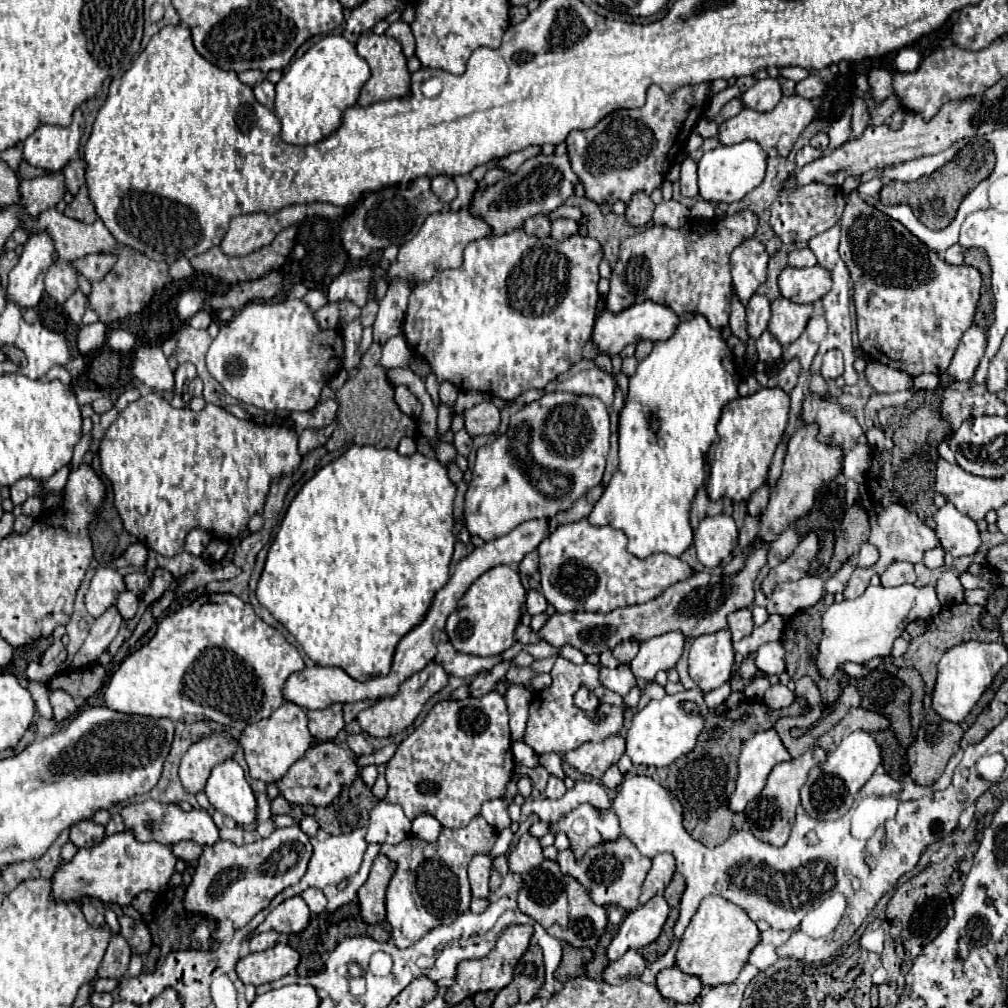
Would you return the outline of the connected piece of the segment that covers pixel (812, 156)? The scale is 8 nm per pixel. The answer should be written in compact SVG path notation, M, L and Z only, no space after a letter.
M806 145L806 147L802 147L802 149L796 153L796 165L798 165L798 167L804 167L804 165L816 161L818 157L822 157L822 151Z

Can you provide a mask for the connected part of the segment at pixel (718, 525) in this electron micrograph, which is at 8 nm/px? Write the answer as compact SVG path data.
M724 513L702 519L698 529L694 531L694 547L698 553L698 561L708 569L714 569L724 559L728 559L736 543L738 543L736 523L730 515Z

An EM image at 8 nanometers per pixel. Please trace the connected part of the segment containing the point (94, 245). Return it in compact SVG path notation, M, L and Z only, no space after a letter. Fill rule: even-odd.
M46 209L46 211L42 211L42 215L38 215L38 219L24 217L22 225L26 229L30 229L32 233L40 231L40 229L46 229L54 239L56 255L62 261L74 261L74 259L80 259L80 257L92 255L92 253L112 253L112 255L116 255L120 251L120 245L116 243L116 239L112 237L112 233L104 227L104 223L100 219L96 219L94 223L88 225L88 223L82 223L82 221L70 219L70 217L62 215L62 213L58 213L56 209Z

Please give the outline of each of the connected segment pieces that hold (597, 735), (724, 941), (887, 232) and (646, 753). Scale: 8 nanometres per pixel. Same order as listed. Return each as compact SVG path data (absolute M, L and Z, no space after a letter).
M558 655L550 675L552 675L552 685L538 691L532 697L528 727L524 733L524 743L530 745L538 755L548 753L548 751L564 755L564 753L580 747L586 741L602 741L608 735L614 735L622 729L622 721L624 721L622 707L602 703L596 711L582 711L572 701L572 695L576 693L578 687L598 685L598 667L596 665L590 665L590 663L576 665Z
M708 895L702 899L698 911L690 919L680 947L676 951L676 967L688 975L694 975L702 981L702 985L724 985L734 983L742 965L748 961L750 951L760 941L758 927L750 921L746 911L734 907L730 901L722 897Z
M858 191L850 193L850 201L840 219L840 257L846 263L854 283L854 307L858 317L860 347L868 357L910 377L922 373L944 373L958 347L958 339L972 325L976 303L980 299L980 273L974 267L948 265L938 253L922 245L898 221L882 215L878 209L860 199Z
M698 689L682 691L676 695L666 695L660 701L650 701L632 719L632 727L626 735L628 757L632 759L634 765L654 765L654 767L670 765L674 759L694 749L696 737L704 727L706 711L708 707L702 699L702 691Z

